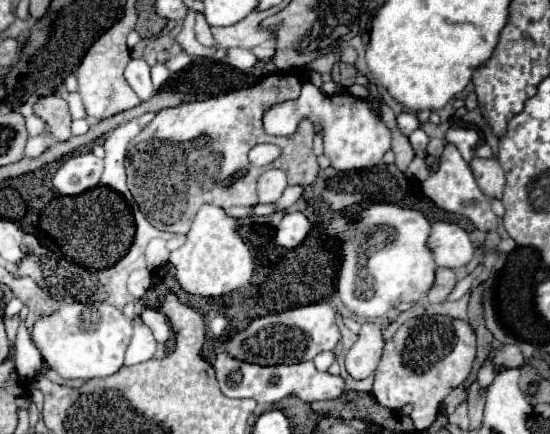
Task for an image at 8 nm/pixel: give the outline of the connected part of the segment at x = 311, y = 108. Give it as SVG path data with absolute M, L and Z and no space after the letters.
M309 80L301 86L301 96L291 102L283 102L265 112L263 126L267 134L291 136L295 132L295 118L309 118L315 126L323 128L325 156L335 170L359 170L381 162L383 154L391 148L391 132L383 120L369 108L367 102L351 96L325 96Z

